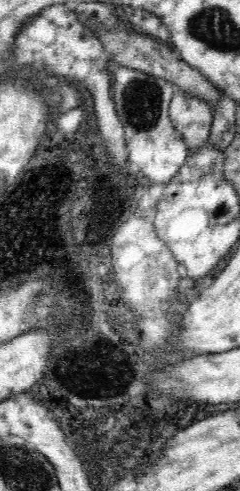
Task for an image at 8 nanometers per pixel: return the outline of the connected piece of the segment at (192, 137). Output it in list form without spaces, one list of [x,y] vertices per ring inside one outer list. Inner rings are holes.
[[[176,87],[168,113],[174,127],[182,134],[189,154],[195,154],[207,144],[214,114],[208,102]]]

